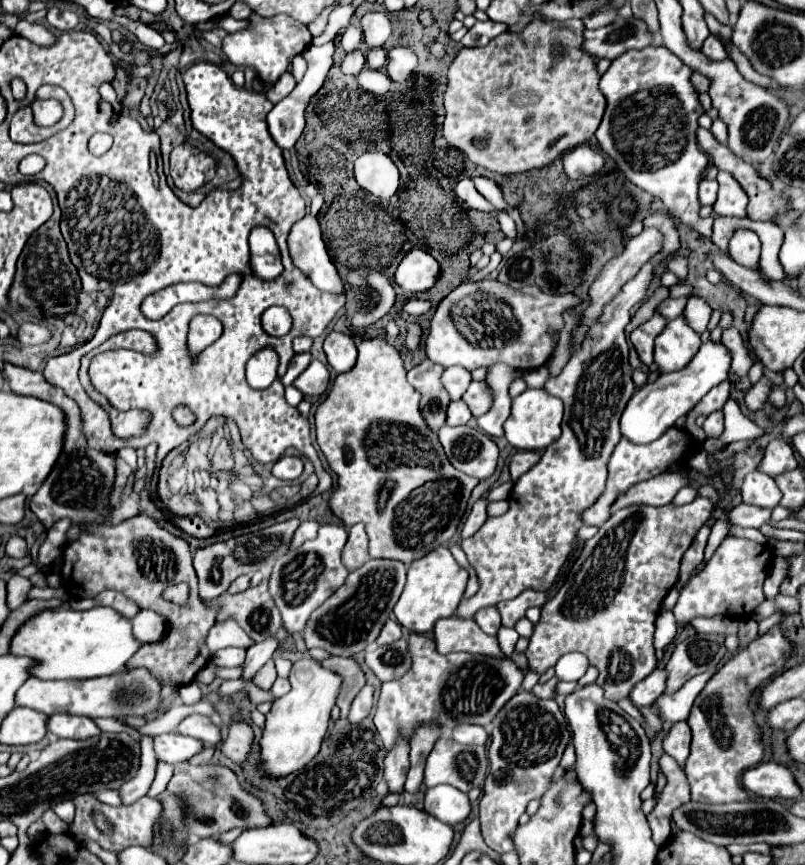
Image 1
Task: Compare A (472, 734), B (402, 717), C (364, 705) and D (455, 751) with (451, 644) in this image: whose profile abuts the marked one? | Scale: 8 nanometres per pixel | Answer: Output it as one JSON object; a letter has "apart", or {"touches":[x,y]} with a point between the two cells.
{"A":"apart","B":{"touches":[463,650]},"C":"apart","D":"apart"}

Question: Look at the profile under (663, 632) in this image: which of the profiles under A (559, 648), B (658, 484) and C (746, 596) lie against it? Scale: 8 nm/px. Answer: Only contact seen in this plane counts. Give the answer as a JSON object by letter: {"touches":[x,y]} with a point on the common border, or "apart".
{"A":{"touches":[654,631]},"B":"apart","C":{"touches":[675,618]}}

